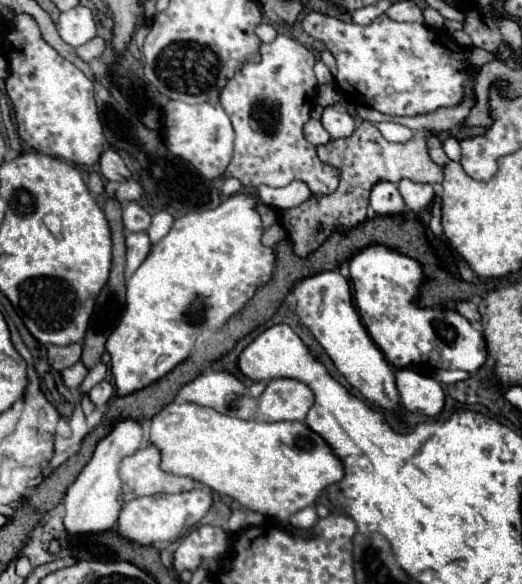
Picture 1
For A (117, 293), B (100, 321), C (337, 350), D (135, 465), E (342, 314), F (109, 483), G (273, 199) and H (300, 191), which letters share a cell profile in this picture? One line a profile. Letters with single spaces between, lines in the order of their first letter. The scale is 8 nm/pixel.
A B
C E
D
F
G H

